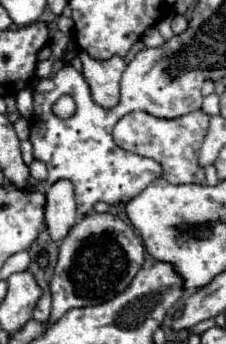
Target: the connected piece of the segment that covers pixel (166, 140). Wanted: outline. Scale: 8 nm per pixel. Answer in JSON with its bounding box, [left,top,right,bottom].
[113,110,209,184]

